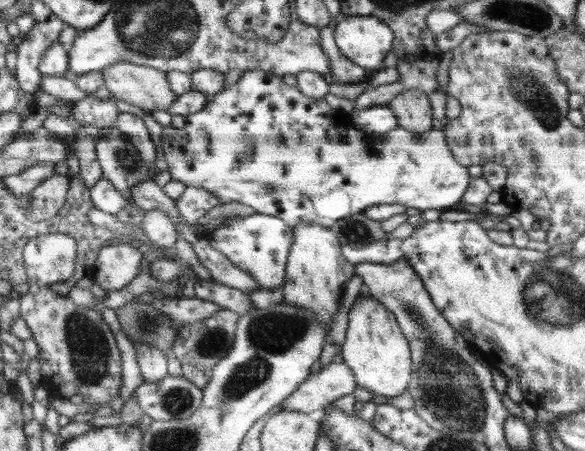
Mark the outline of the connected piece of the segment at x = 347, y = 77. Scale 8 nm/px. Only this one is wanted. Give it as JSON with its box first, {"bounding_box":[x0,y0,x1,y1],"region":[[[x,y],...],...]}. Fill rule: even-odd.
{"bounding_box":[319,23,367,83],"region":[[[329,23],[319,30],[321,47],[329,57],[333,83],[363,83],[367,78],[367,69],[354,64],[337,48],[334,27]]]}

